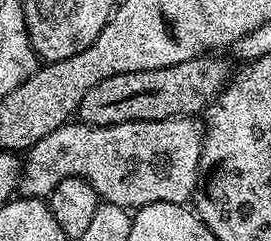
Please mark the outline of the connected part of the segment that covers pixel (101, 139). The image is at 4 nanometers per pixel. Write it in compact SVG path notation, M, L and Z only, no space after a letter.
M173 116L169 120L136 120L106 128L70 122L59 126L59 130L51 130L47 138L39 138L39 142L35 142L35 146L24 153L23 175L19 188L25 196L48 198L51 190L59 186L59 182L74 176L86 180L104 203L120 208L136 210L151 202L188 205L199 188L202 143L202 125L188 116Z

